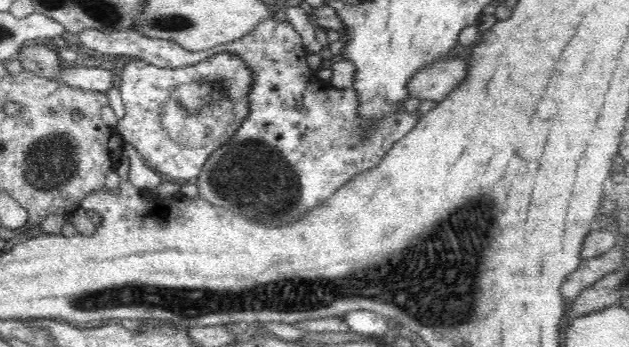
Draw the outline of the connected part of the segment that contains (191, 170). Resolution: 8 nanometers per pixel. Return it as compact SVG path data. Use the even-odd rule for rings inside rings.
M216 53L196 65L186 67L158 67L148 65L141 59L133 59L125 65L118 77L118 87L125 107L125 115L114 129L121 138L132 144L145 162L159 175L183 180L198 177L207 157L219 147L219 139L230 137L249 112L249 91L253 84L253 73L245 61L233 53Z

